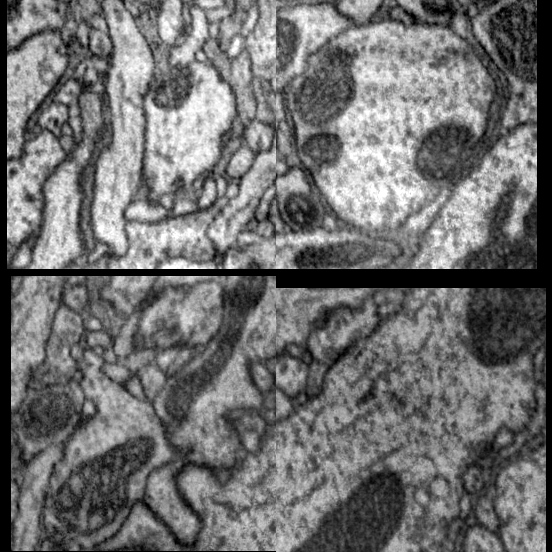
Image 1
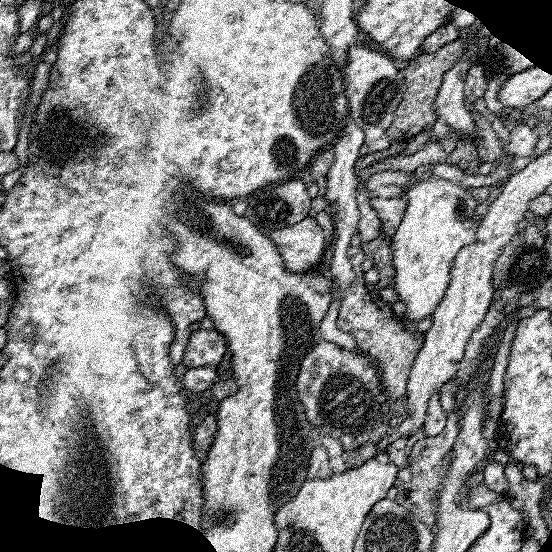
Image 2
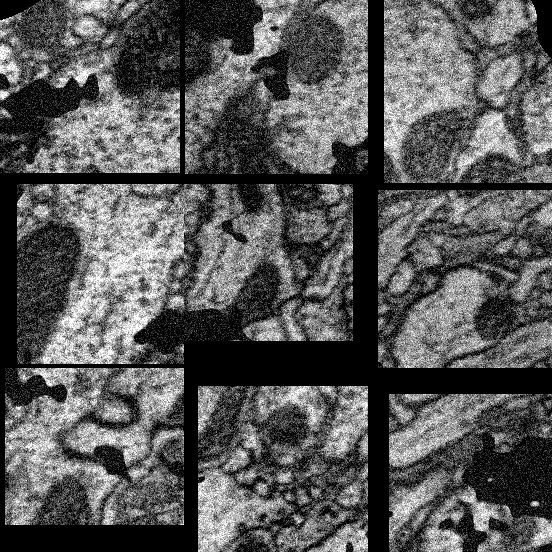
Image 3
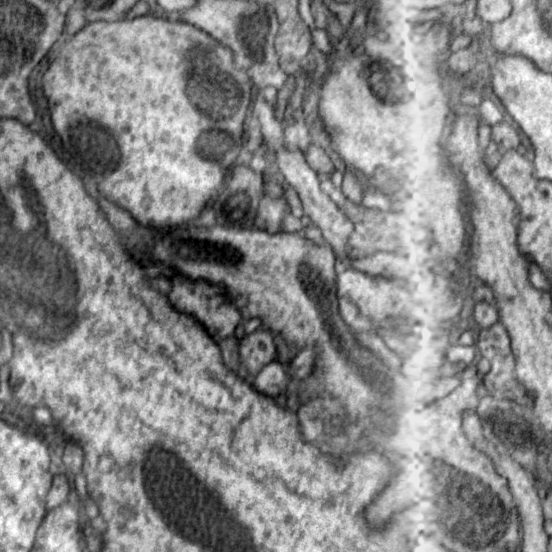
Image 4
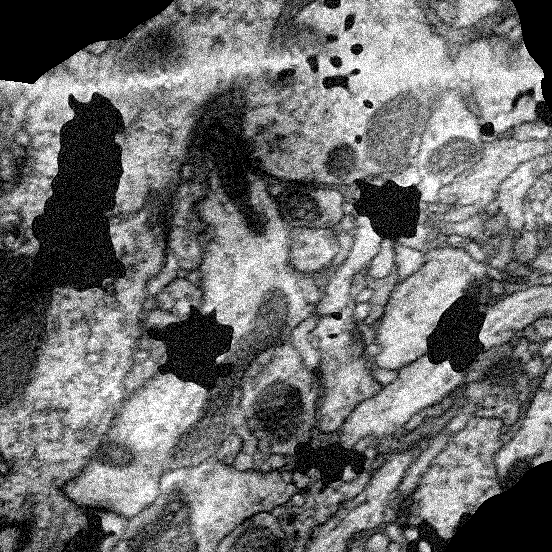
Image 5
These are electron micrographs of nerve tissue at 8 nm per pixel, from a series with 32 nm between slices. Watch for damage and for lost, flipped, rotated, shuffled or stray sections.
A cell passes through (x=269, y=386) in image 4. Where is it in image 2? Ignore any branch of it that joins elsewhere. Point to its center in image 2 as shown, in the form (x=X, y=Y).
(x=198, y=379)

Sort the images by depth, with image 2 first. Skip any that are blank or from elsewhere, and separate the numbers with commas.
2, 5, 3, 1, 4

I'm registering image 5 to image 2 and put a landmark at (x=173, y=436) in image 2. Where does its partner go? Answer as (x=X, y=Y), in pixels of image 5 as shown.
(x=112, y=360)

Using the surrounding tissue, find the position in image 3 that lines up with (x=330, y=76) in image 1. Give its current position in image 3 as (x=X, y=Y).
(x=442, y=137)

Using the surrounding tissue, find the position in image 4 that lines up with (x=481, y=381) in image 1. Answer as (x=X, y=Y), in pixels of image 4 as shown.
(x=64, y=356)

